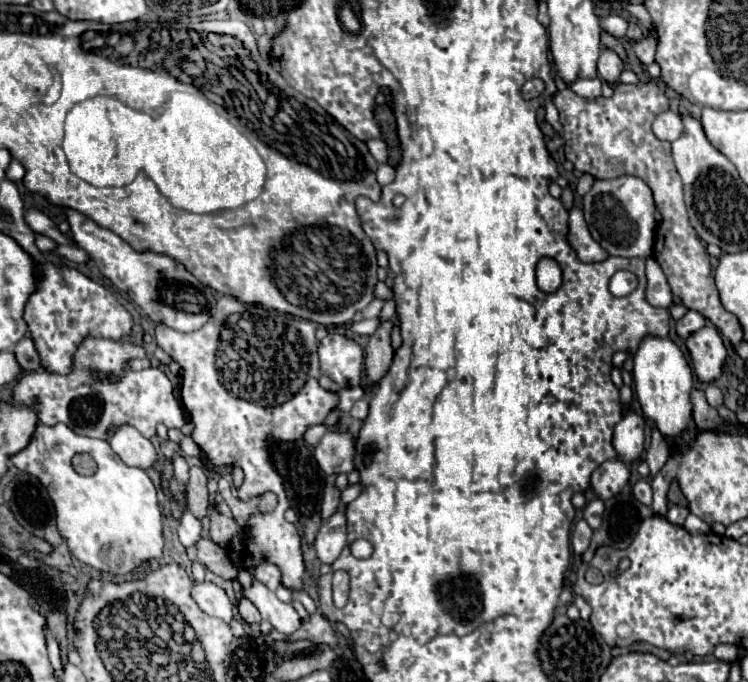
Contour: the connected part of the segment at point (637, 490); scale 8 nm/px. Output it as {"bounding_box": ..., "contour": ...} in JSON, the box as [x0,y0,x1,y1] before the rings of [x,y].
{"bounding_box":[634,479,652,505],"contour":[[[640,479],[636,485],[634,485],[634,497],[640,501],[640,503],[644,503],[644,505],[652,505],[652,487],[650,487],[650,483],[646,481],[646,479]]]}

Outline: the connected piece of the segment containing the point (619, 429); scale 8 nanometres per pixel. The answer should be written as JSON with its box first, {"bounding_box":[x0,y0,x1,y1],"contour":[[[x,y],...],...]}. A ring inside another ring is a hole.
{"bounding_box":[612,411,644,463],"contour":[[[634,411],[624,415],[624,419],[614,427],[612,445],[622,457],[626,457],[626,463],[640,459],[644,449],[644,417]]]}

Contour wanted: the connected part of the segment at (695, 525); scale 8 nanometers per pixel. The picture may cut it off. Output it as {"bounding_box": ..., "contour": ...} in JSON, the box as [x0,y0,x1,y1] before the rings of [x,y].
{"bounding_box":[684,515,710,535],"contour":[[[688,515],[688,517],[686,517],[684,529],[686,529],[688,533],[692,533],[692,535],[700,535],[700,533],[708,533],[708,531],[710,531],[710,527],[708,527],[700,517],[696,517],[696,515]]]}

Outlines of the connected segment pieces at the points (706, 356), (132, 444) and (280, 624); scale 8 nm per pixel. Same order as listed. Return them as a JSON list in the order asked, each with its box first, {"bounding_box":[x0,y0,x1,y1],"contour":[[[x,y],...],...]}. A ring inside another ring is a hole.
[{"bounding_box":[686,325,726,383],"contour":[[[706,325],[700,331],[692,333],[686,339],[686,347],[690,351],[692,367],[700,381],[710,383],[720,377],[726,361],[726,347],[716,327]]]},{"bounding_box":[110,425,158,469],"contour":[[[122,425],[110,439],[110,447],[114,453],[130,467],[140,467],[140,469],[150,469],[154,467],[158,455],[150,439],[142,437],[134,427]]]},{"bounding_box":[244,581,302,635],"contour":[[[254,581],[250,589],[244,591],[244,597],[248,597],[260,611],[262,619],[270,621],[272,627],[284,635],[294,633],[300,629],[302,619],[296,613],[296,609],[290,603],[282,603],[270,589],[266,589],[262,583]]]}]

